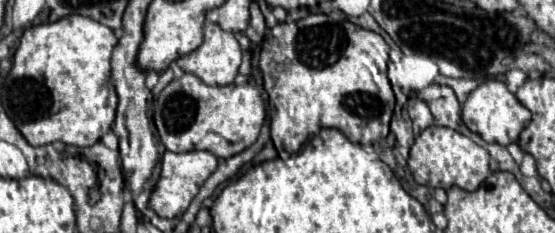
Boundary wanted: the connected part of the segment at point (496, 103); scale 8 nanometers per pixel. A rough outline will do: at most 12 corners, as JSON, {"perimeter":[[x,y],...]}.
{"perimeter":[[486,80],[462,106],[484,142],[518,140],[530,110],[500,80]]}

